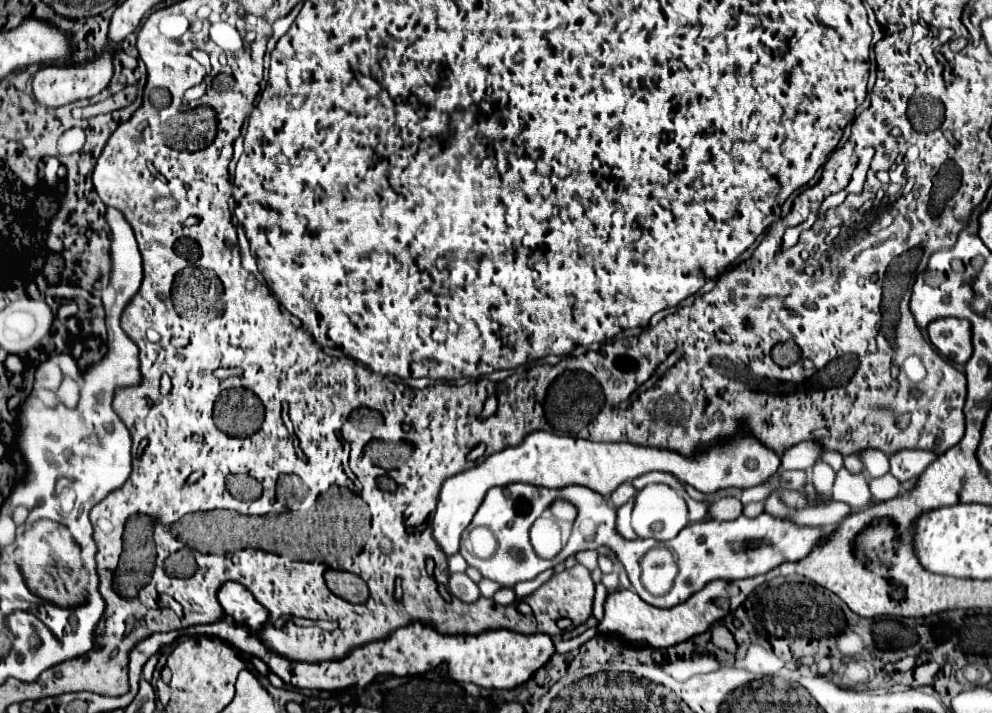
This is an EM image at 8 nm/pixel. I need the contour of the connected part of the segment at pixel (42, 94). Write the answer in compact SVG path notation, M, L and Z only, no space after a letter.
M110 50L104 56L94 56L92 60L84 64L74 64L74 66L46 66L40 68L38 74L34 76L32 88L34 96L42 106L48 108L58 108L82 98L91 98L106 88L112 78L112 56Z

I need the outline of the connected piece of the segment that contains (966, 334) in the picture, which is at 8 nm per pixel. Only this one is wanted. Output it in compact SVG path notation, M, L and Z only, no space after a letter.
M940 318L928 324L928 338L942 356L956 364L966 364L972 356L970 324L960 318Z

